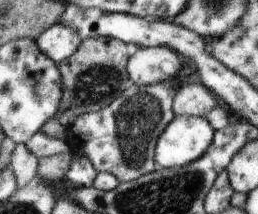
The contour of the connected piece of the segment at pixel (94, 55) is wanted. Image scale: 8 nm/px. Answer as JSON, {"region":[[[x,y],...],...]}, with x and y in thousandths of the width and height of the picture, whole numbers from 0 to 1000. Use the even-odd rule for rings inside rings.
{"region":[[[341,178],[310,187],[310,224],[248,290],[225,299],[240,346],[248,449],[233,477],[233,514],[217,523],[217,561],[264,607],[302,542],[341,523],[380,523],[411,505],[442,458],[465,449],[504,402],[504,355],[488,346],[488,299],[512,234],[481,196],[450,178]]]}

